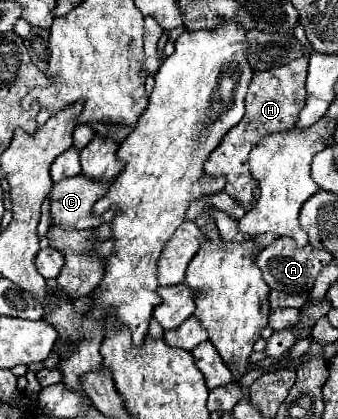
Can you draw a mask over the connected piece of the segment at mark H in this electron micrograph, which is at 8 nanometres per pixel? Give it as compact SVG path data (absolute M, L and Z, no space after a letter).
M295 59L287 65L273 67L267 71L255 71L247 97L245 97L245 115L239 125L235 125L221 141L221 145L211 153L205 163L205 173L211 177L225 175L227 177L227 193L239 203L249 207L253 199L253 189L257 181L249 171L249 151L269 133L291 129L299 117L299 111L305 107L305 77L307 77L307 59Z

